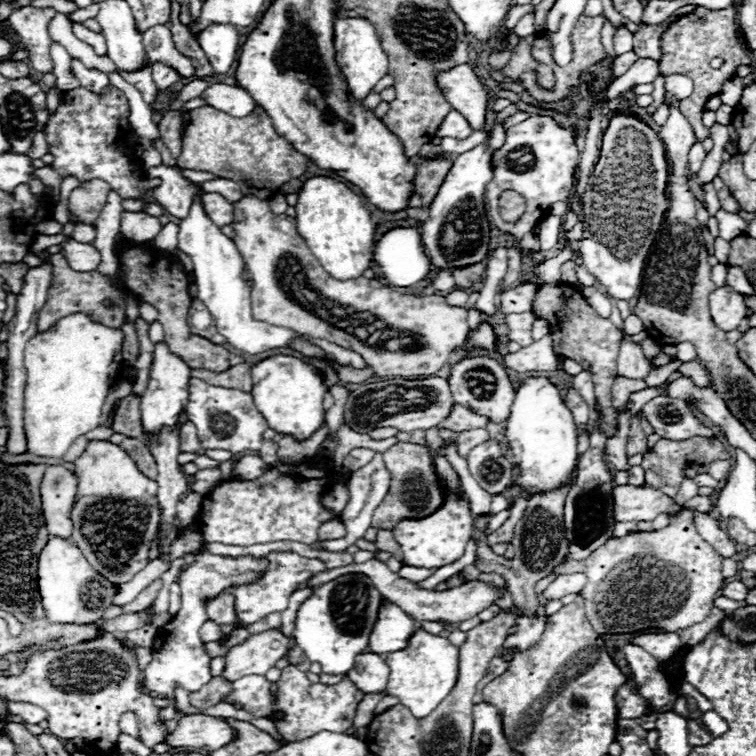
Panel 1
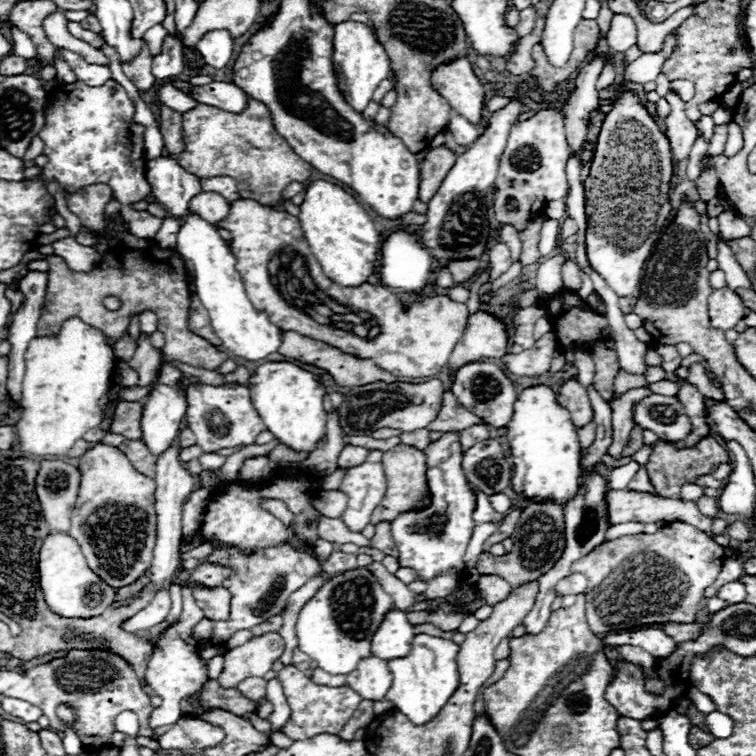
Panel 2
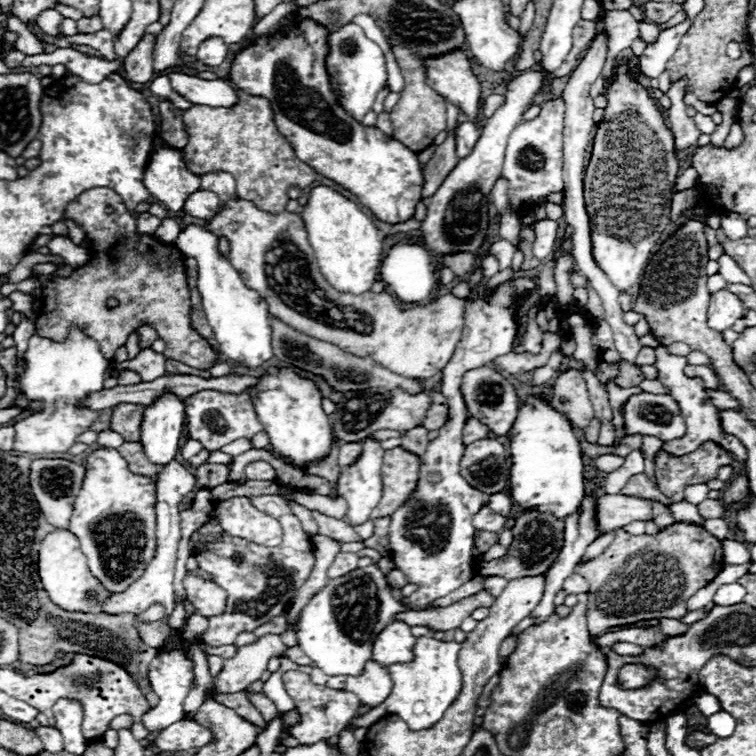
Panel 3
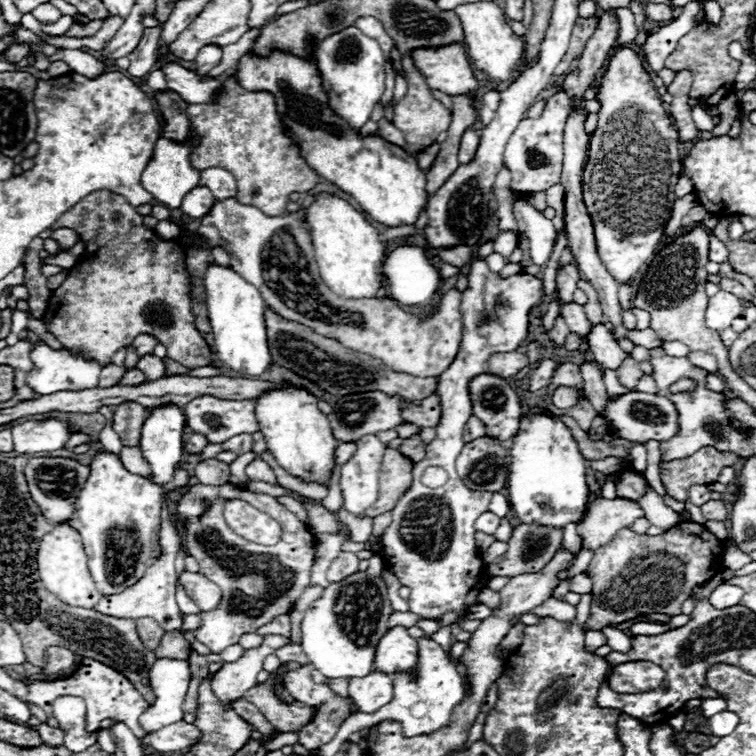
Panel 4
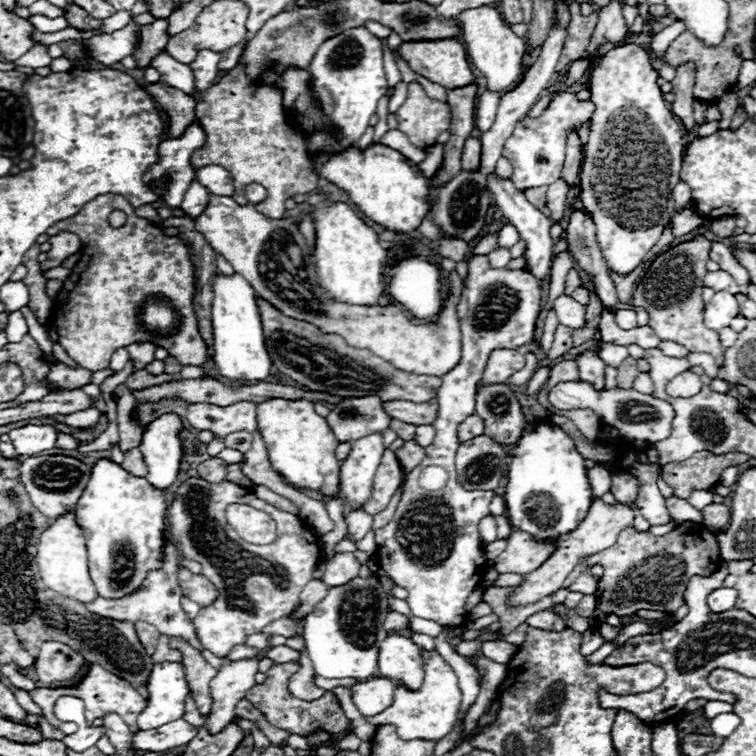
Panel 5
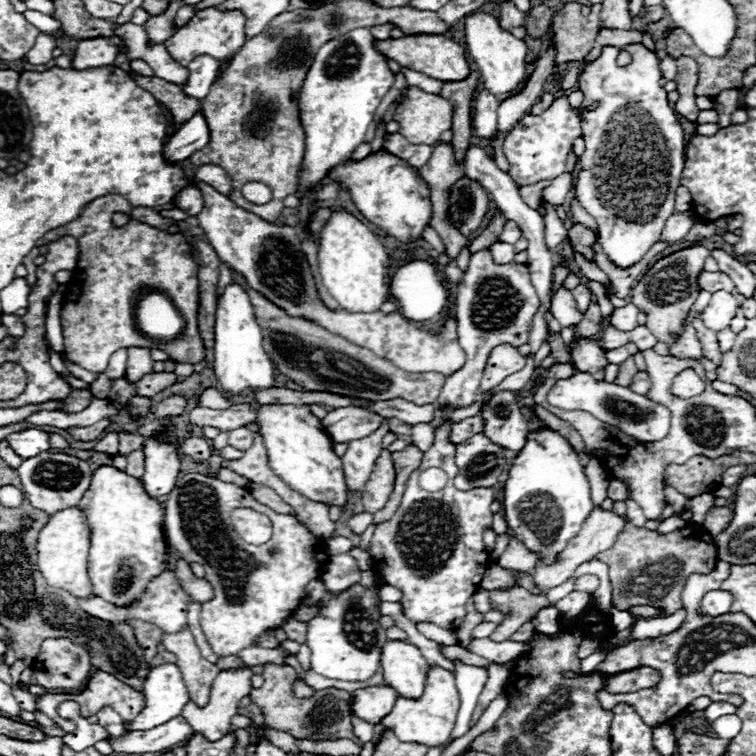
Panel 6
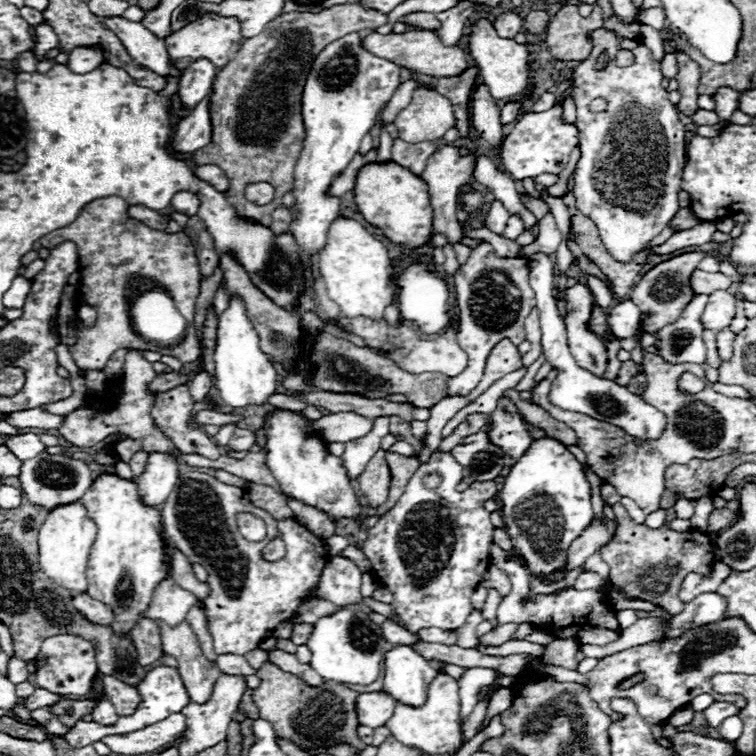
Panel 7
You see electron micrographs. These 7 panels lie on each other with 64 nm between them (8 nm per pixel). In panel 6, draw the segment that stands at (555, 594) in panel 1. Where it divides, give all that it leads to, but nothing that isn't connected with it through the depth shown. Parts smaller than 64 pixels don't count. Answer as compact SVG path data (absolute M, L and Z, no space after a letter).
M584 574L584 576L576 578L576 582L574 582L574 590L580 590L580 592L594 594L596 588L598 588L598 578L592 574Z

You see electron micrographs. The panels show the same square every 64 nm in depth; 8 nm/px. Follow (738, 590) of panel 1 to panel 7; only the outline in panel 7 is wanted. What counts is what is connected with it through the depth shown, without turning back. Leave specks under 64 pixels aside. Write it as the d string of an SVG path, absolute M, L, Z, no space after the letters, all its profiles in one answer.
M718 592L700 594L696 600L688 602L686 608L678 616L674 616L674 620L666 632L666 638L676 638L676 636L680 636L680 632L688 630L690 626L710 624L710 622L724 618L726 606L728 606L726 598L720 596Z

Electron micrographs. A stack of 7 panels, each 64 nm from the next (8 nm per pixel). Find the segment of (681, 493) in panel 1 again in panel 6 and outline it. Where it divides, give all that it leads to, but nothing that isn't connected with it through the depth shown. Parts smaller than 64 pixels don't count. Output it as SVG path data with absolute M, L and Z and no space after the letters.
M702 494L702 496L694 496L690 498L690 506L692 506L692 512L694 512L694 518L692 522L696 524L702 524L704 522L704 516L706 512L714 506L714 496L712 494Z

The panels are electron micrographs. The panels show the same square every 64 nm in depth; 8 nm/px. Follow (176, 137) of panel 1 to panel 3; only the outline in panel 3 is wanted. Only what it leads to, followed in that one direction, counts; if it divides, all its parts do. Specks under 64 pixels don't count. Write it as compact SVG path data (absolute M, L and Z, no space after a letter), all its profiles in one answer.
M160 102L160 138L166 142L166 146L182 150L188 142L188 136L184 132L184 120L182 110L174 108L170 102Z

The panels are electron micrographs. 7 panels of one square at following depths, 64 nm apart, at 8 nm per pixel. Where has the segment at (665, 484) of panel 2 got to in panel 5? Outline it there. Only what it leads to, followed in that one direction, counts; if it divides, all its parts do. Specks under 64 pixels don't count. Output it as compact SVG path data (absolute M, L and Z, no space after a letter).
M704 450L696 452L686 462L676 462L676 464L672 462L662 466L662 478L674 490L674 496L686 500L692 494L692 490L710 490L720 480L724 468L738 466L746 460L750 458L740 452L716 456Z

